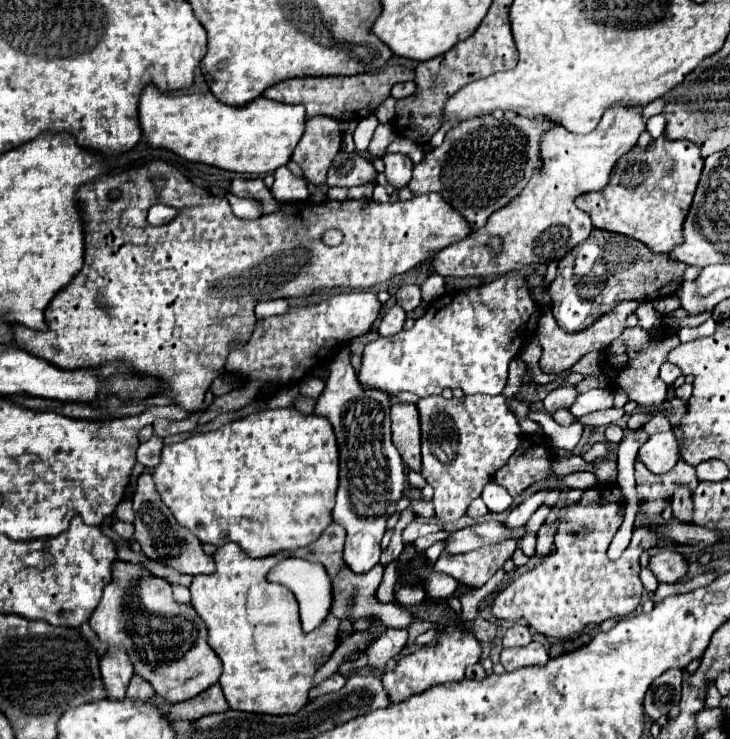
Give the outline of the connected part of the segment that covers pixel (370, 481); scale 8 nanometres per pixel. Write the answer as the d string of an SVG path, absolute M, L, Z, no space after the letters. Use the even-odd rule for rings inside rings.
M342 348L336 352L336 356L332 358L328 370L328 378L326 378L326 388L320 394L318 402L316 402L316 414L324 416L330 420L336 440L338 440L338 450L340 450L340 486L338 486L338 494L336 494L336 506L334 506L334 522L342 524L348 532L346 536L346 548L344 548L344 562L348 564L348 568L354 574L366 574L368 570L372 570L378 560L380 560L380 540L384 536L384 528L386 528L386 520L390 514L396 512L396 502L402 498L402 492L406 488L406 476L404 476L404 462L398 454L398 450L394 448L392 440L390 440L390 398L380 392L380 390L370 390L370 388L362 388L356 372L350 364L350 348Z

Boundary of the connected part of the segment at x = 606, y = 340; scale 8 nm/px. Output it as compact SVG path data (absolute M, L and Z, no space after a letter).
M632 300L632 302L620 302L620 306L614 306L614 310L610 314L604 314L600 320L596 320L588 330L576 332L576 334L568 334L564 330L560 330L560 326L554 322L554 316L550 310L546 310L540 318L540 328L538 328L538 338L542 344L542 358L540 358L540 368L548 374L554 372L562 372L566 368L570 368L574 362L578 362L584 354L592 352L592 350L604 350L614 338L618 338L622 334L622 330L626 328L626 318L630 314L636 312L636 308L640 306L640 302Z

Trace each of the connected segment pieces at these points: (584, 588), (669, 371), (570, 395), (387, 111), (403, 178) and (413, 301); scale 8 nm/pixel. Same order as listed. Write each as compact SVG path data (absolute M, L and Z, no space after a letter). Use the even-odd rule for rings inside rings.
M636 458L636 494L640 502L640 514L646 516L646 524L634 524L632 542L626 548L626 552L618 560L610 560L606 556L606 550L618 532L626 510L624 508L584 508L584 506L604 506L608 502L624 504L624 494L612 492L606 494L606 490L618 488L618 484L610 482L596 482L592 490L600 490L602 494L582 494L578 502L566 502L560 510L560 524L556 530L556 536L568 536L568 538L554 538L552 552L540 560L538 566L524 572L508 584L490 604L492 614L498 620L516 622L524 618L528 626L532 626L538 634L550 636L550 638L570 638L582 632L588 624L602 624L604 620L612 616L626 616L632 614L644 596L644 586L638 578L638 558L644 550L656 548L662 544L660 534L656 528L662 526L662 512L666 510L674 490L678 486L688 486L694 490L698 486L696 469L686 464L682 458L670 472L656 476L648 472L648 468ZM580 530L588 530L584 538L578 536Z
M670 362L662 364L662 368L660 368L660 378L662 378L668 386L672 386L672 384L674 384L674 380L676 380L680 374L682 374L682 372L680 372L680 368L678 368L676 364L670 364Z
M558 386L552 392L548 392L546 400L542 400L542 406L548 414L554 414L560 406L570 408L570 404L576 400L578 392L574 390L574 386Z
M388 96L384 102L382 102L382 106L378 106L376 108L376 118L382 122L382 124L390 124L392 120L394 120L394 104L396 104L396 100L392 98L392 96Z
M386 154L384 156L384 166L386 166L386 178L394 188L404 188L410 178L412 178L412 160L404 154Z
M402 286L398 292L396 292L396 302L406 310L414 310L420 302L422 302L422 296L420 296L420 288L418 286Z

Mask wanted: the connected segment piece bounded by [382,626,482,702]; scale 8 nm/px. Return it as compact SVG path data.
M446 626L434 646L422 646L416 652L402 656L398 660L396 668L382 676L382 684L384 684L392 702L402 702L414 694L420 694L420 692L432 688L432 686L464 680L464 668L468 664L476 664L480 660L480 654L482 654L482 648L480 648L480 642L474 636L472 628L464 630L458 626Z

